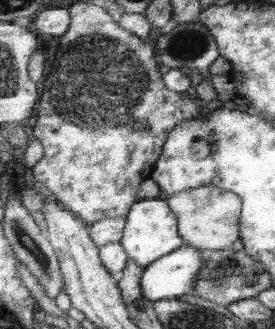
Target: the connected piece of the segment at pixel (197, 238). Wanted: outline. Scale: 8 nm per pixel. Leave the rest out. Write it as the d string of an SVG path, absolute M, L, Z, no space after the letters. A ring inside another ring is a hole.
M210 185L169 195L167 198L180 222L180 234L193 247L203 251L218 251L240 240L243 202L236 193Z

